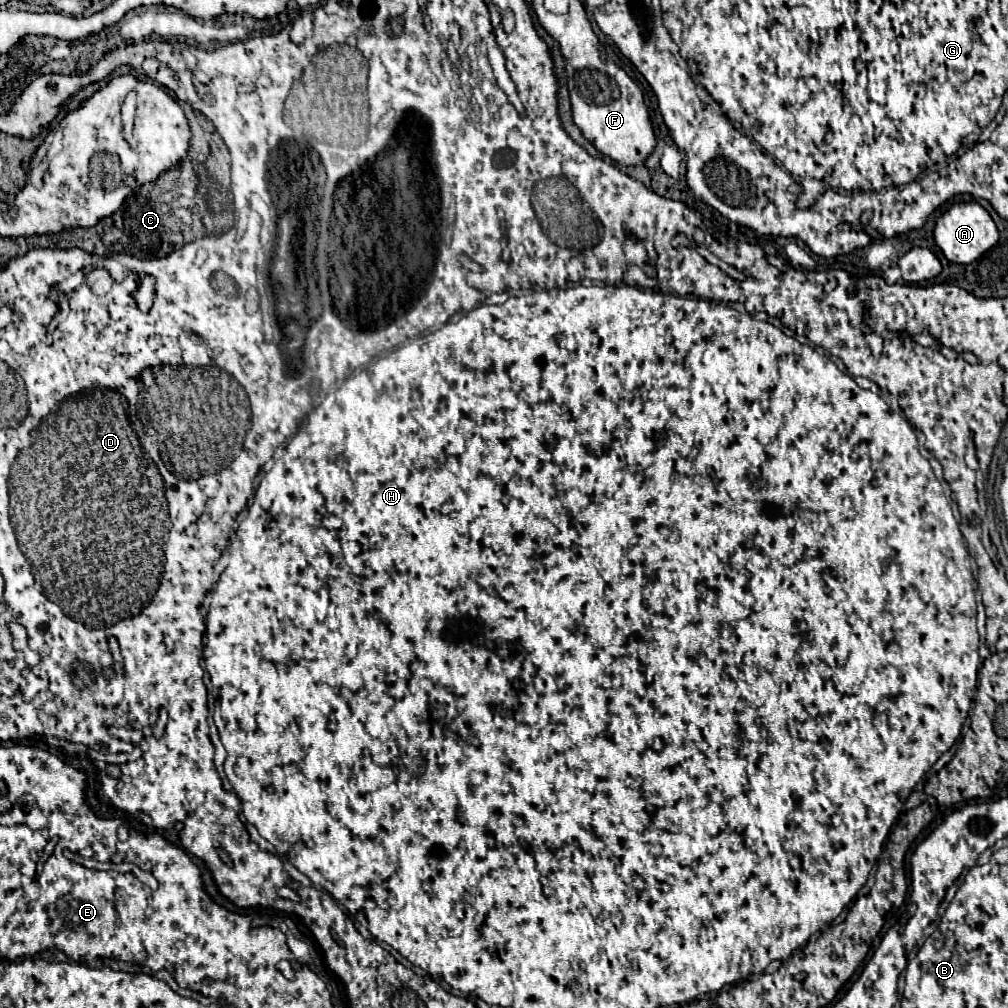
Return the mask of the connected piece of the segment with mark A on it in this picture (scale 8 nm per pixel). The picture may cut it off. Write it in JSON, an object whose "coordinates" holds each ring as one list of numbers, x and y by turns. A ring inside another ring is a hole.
{"coordinates":[[975,201,971,203,955,203,949,211,945,211,935,225,935,243,943,251,943,255,951,263,973,263,979,259,985,251,989,251,997,241,999,241,999,231,991,219,991,215]]}

